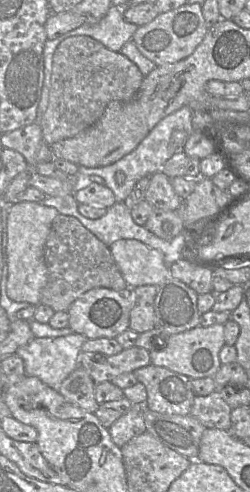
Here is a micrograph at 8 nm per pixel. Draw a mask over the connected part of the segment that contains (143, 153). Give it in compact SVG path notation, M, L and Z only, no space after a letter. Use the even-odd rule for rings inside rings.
M183 106L179 110L169 114L163 118L143 139L143 141L129 154L118 160L117 162L108 166L89 168L85 166L78 166L79 173L86 176L95 175L104 179L105 186L113 191L116 202L124 202L127 196L132 191L135 184L145 176L151 176L156 172L162 170L164 164L170 159L175 153L179 153L175 148L171 135L174 130L182 130L188 133L188 136L193 133L194 126L192 123L193 111L189 106ZM122 171L125 176L125 182L120 185L116 181L116 172Z

